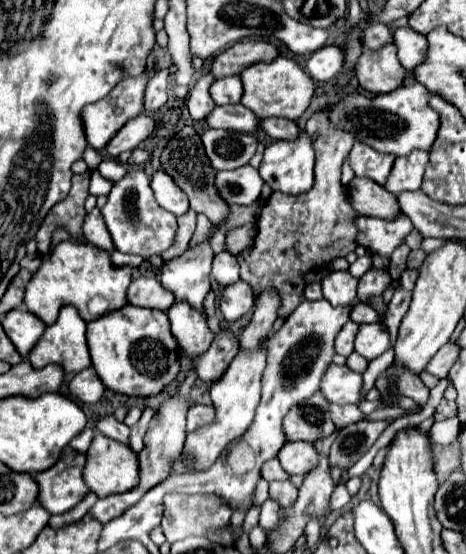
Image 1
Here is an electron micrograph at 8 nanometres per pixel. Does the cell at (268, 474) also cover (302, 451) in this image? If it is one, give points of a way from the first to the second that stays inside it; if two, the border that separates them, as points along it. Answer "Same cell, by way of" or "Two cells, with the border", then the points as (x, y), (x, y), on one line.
Two cells, with the border (277, 459), (280, 461), (282, 468), (291, 477)

